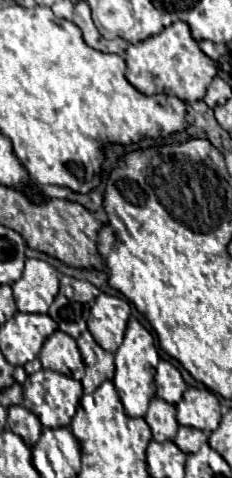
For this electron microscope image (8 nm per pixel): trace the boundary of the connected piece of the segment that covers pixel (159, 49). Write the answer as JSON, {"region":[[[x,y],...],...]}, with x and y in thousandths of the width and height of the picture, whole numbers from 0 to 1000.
{"region":[[[750,46],[690,71],[569,92],[543,105],[543,138],[543,167],[612,197],[716,192],[733,201],[819,213],[871,209],[888,201],[888,184],[931,159],[922,130],[853,100],[845,84],[819,71],[819,59],[793,46]]]}

